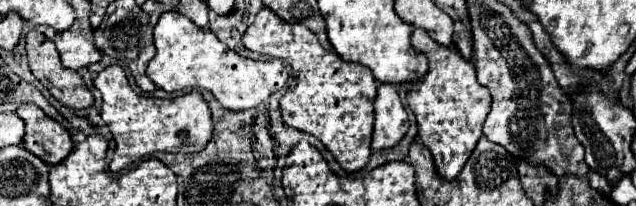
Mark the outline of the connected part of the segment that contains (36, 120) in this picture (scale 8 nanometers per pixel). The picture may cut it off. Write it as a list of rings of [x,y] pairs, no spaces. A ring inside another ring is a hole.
[[[33,104],[19,106],[17,114],[25,122],[23,146],[29,152],[39,156],[49,166],[55,166],[67,158],[67,154],[73,150],[73,142],[69,132],[59,122],[49,118]]]

